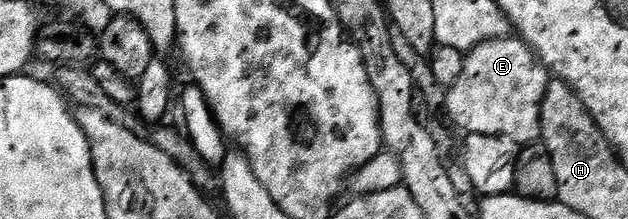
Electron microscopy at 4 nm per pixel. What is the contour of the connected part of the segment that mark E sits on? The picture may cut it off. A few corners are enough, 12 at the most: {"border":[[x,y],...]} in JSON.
{"border":[[508,33],[463,57],[445,112],[472,135],[539,139],[549,75]]}

